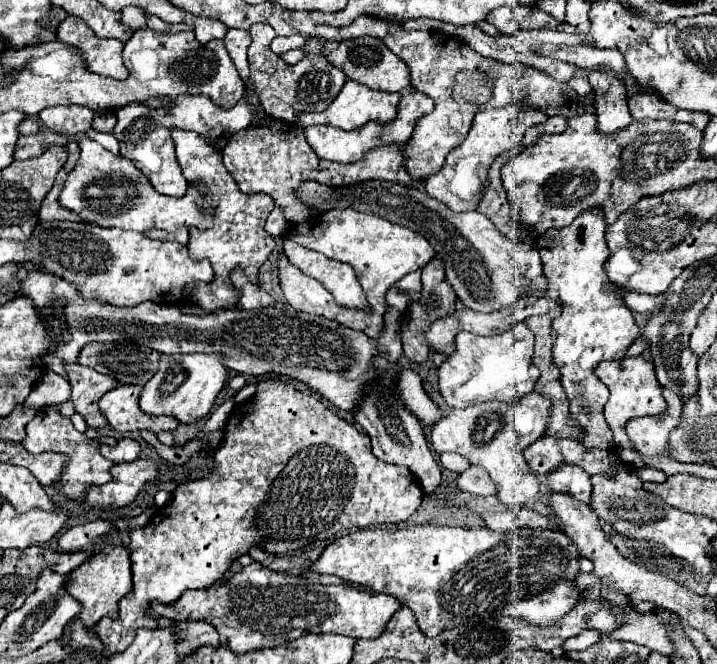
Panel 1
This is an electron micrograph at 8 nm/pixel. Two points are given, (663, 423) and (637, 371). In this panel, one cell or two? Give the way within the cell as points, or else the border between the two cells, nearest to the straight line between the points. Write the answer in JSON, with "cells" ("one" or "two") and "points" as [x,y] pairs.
{"cells":"two","points":[[641,455],[633,447],[632,442],[630,442],[625,431],[625,425],[630,420],[639,417],[663,414],[667,408],[663,389]]}

